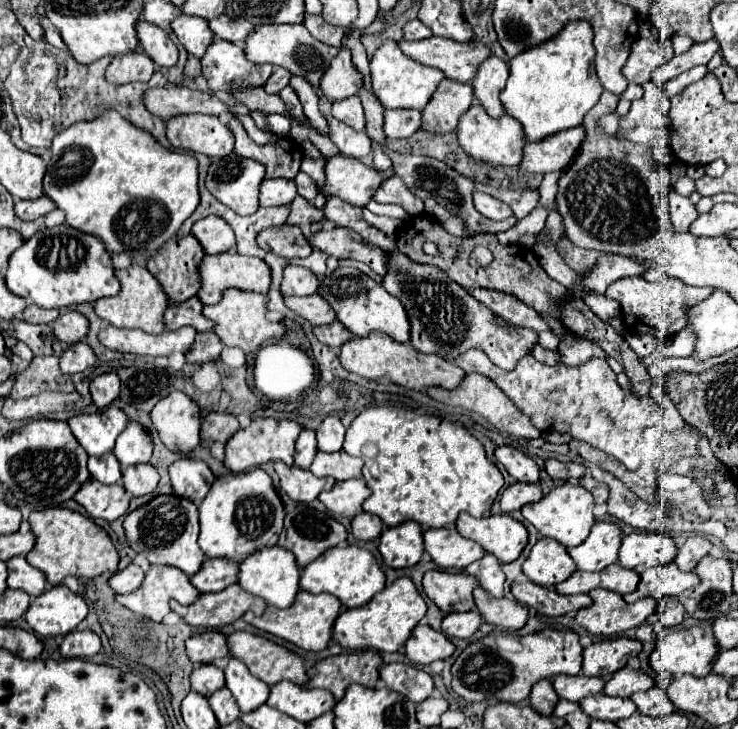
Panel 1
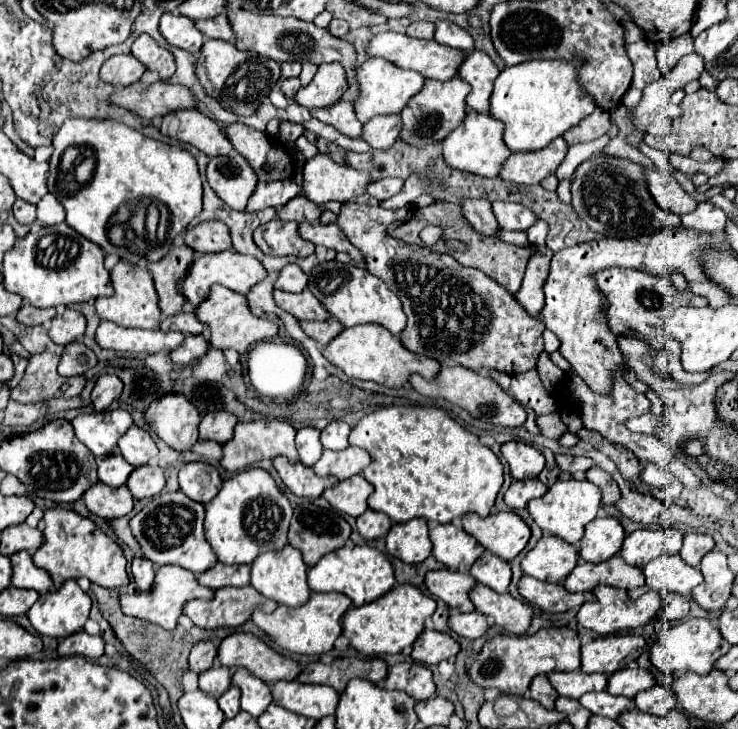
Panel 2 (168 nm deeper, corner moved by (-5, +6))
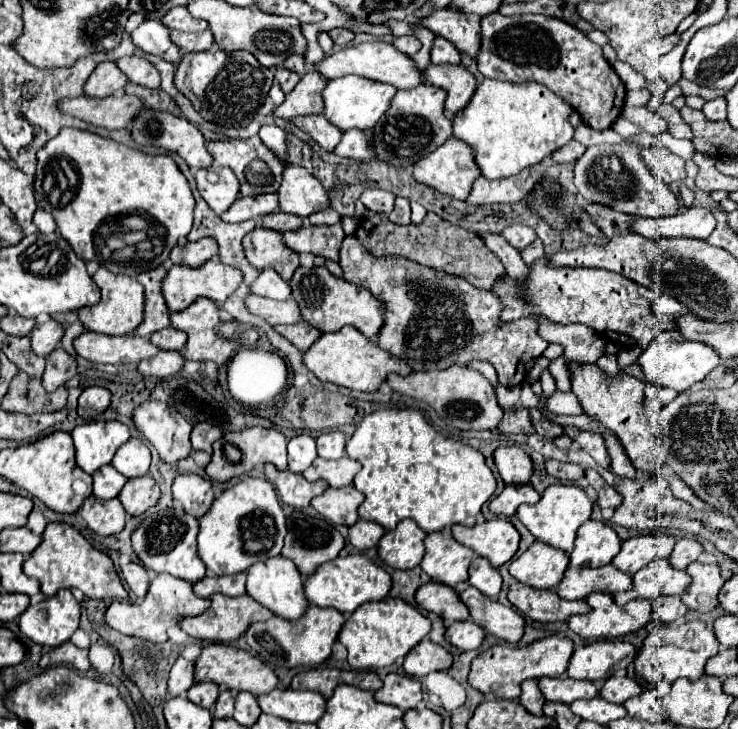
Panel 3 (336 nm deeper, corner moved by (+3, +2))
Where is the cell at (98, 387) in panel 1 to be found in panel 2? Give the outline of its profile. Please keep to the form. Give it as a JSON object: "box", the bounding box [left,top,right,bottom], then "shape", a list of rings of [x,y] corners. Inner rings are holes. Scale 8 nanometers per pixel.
{"box":[92,375,122,411],"shape":[[[100,375],[92,389],[92,405],[96,411],[106,411],[122,393],[122,381],[116,375]]]}

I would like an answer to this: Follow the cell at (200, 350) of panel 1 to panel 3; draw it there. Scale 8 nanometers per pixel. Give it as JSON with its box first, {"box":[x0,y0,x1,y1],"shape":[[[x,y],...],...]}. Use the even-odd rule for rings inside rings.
{"box":[138,351,184,377],"shape":[[[158,351],[152,359],[144,359],[138,363],[138,373],[140,375],[154,375],[154,377],[170,377],[178,373],[184,365],[184,357],[180,353],[164,353]]]}

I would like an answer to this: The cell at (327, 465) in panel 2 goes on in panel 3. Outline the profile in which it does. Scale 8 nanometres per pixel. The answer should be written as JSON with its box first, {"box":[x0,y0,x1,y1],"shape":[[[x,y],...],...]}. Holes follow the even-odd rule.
{"box":[302,455,360,487],"shape":[[[344,455],[340,461],[324,461],[322,457],[318,457],[302,475],[308,481],[324,479],[330,487],[346,487],[354,481],[358,471],[360,471],[360,463],[350,461],[350,457]]]}

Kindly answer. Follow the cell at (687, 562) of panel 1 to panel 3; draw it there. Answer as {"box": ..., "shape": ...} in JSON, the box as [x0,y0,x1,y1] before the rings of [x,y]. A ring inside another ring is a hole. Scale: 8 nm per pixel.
{"box":[670,539,702,569],"shape":[[[678,539],[674,545],[674,551],[670,555],[670,563],[674,569],[686,569],[692,561],[698,559],[698,555],[702,553],[702,545],[696,539]]]}

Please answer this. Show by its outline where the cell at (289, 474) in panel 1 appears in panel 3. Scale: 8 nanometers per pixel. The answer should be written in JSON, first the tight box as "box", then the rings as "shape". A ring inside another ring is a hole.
{"box":[264,465,328,509],"shape":[[[264,465],[264,475],[266,479],[278,489],[280,499],[296,509],[308,507],[312,497],[320,495],[326,491],[328,483],[323,480],[318,480],[316,483],[306,481],[302,475],[292,473],[292,471],[278,471],[274,465]]]}

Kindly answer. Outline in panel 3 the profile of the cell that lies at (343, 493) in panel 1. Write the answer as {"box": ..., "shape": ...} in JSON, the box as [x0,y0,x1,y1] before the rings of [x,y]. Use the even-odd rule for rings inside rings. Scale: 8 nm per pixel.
{"box":[312,485,364,527],"shape":[[[354,485],[340,489],[328,487],[322,495],[312,499],[312,507],[332,523],[352,527],[358,521],[358,507],[362,501],[364,495],[360,495]]]}

